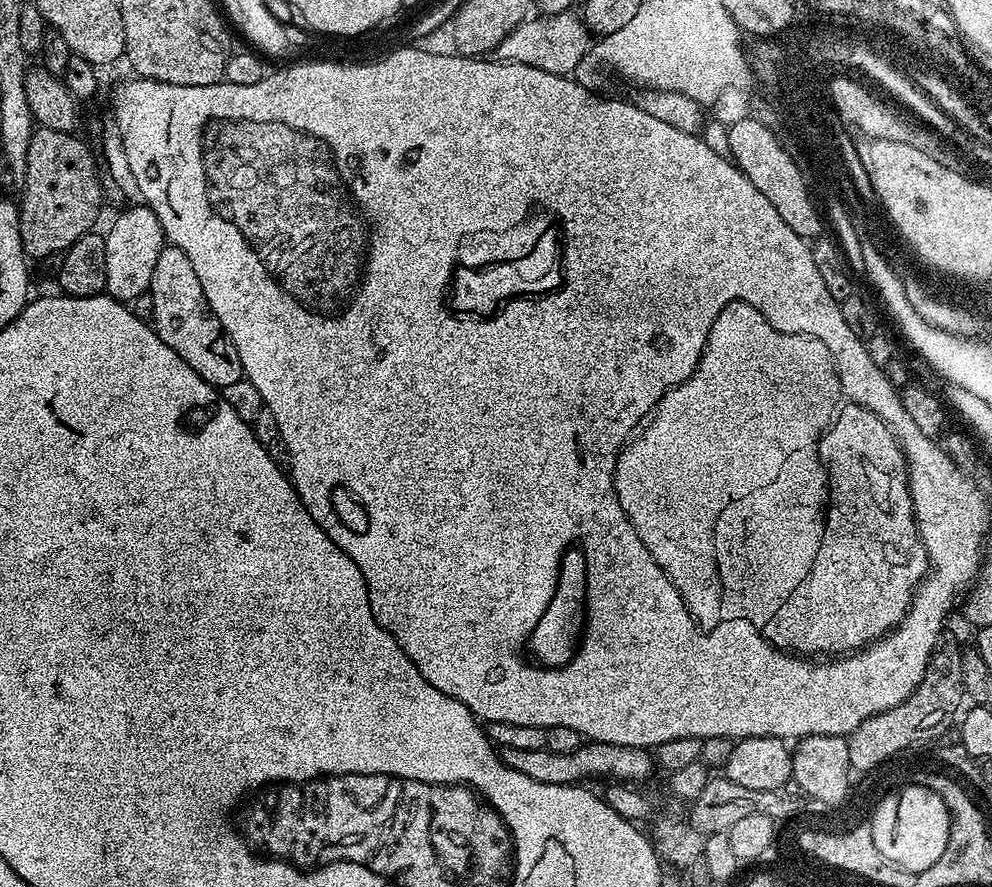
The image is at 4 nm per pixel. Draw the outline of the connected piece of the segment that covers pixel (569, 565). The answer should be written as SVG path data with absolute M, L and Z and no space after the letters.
M579 550L565 552L560 563L560 581L556 584L554 598L550 606L546 606L546 614L538 622L538 626L532 631L530 649L531 659L537 665L546 668L561 668L572 660L572 655L582 643L584 631L584 618L586 615L586 601L588 599L588 571L586 570L586 558Z

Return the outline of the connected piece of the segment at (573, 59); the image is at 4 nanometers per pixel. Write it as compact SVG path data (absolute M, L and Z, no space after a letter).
M569 10L557 16L544 16L535 20L529 18L510 30L502 42L498 42L497 58L506 64L534 66L534 70L546 70L546 74L571 77L582 62L590 47L590 33L579 15Z

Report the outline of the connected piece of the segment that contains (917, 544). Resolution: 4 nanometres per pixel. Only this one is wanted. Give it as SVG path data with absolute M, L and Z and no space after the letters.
M848 402L837 411L832 425L821 436L819 449L820 462L824 465L828 477L828 503L824 517L824 537L820 543L818 554L814 558L814 566L810 566L810 574L806 574L802 586L798 586L798 590L794 590L794 594L790 594L790 598L786 598L786 602L782 602L782 606L778 606L778 614L774 614L774 618L770 618L762 625L762 635L777 650L824 658L829 654L858 652L861 648L871 644L873 640L879 640L880 637L887 636L892 629L900 625L900 620L909 610L910 600L907 595L905 597L892 596L896 592L896 584L900 588L909 588L909 590L919 588L930 571L930 565L926 546L920 537L920 530L916 524L916 514L912 505L912 492L909 488L904 452L900 449L900 442L890 430L890 426L886 426L886 422L882 422L882 418L878 418L878 414Z

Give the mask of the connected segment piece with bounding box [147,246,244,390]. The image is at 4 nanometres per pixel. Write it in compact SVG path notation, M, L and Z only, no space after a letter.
M166 246L162 254L158 254L158 262L154 265L154 278L150 278L147 295L152 298L152 319L158 338L198 374L207 384L224 389L233 382L244 379L242 358L238 358L238 350L234 350L234 342L226 334L222 322L210 310L206 302L206 294L202 290L202 282L198 282L198 274L194 274L194 265L182 250Z

